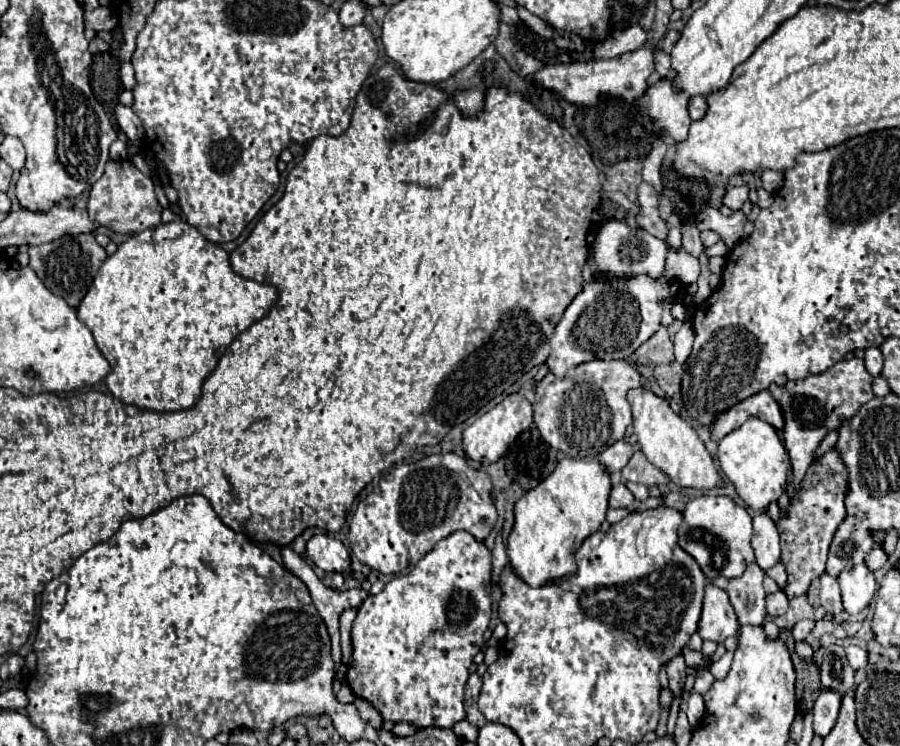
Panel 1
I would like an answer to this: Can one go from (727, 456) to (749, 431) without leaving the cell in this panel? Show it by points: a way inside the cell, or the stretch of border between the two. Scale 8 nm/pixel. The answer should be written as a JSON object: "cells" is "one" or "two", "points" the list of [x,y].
{"cells":"one","points":[[733,444]]}

